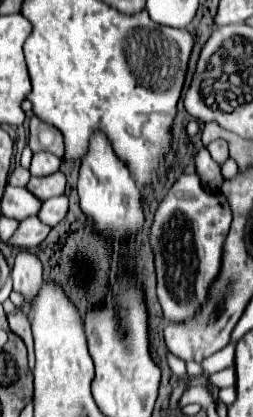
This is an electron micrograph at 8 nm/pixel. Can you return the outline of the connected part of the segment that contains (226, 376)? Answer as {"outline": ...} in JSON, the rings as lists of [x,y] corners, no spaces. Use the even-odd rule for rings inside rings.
{"outline":[[[230,366],[230,368],[222,370],[222,372],[216,372],[216,374],[212,374],[212,376],[206,378],[206,384],[212,386],[212,388],[234,386],[234,382],[236,382],[236,370],[234,370],[234,366]]]}

